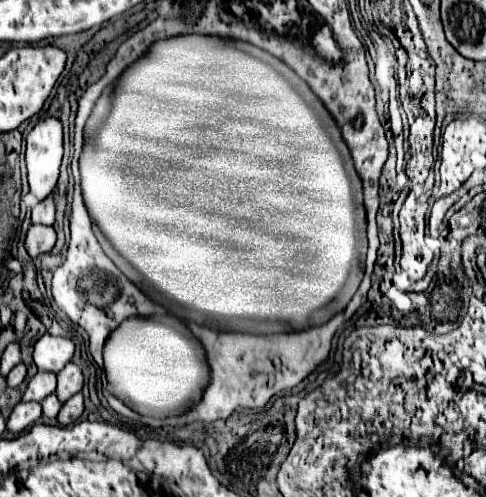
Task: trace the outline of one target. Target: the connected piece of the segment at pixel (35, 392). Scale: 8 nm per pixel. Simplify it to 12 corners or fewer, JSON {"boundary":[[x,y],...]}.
{"boundary":[[37,372],[23,400],[41,402],[57,388],[57,374]]}

